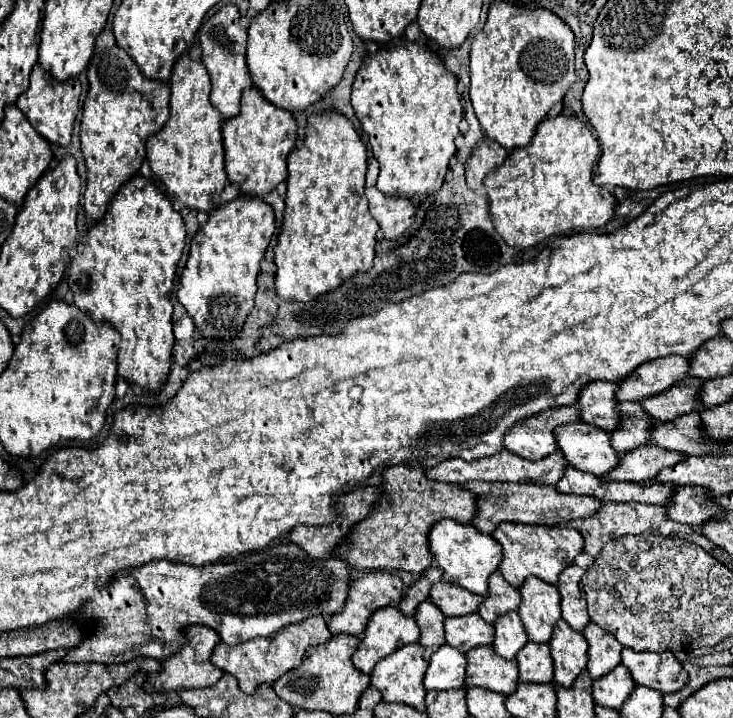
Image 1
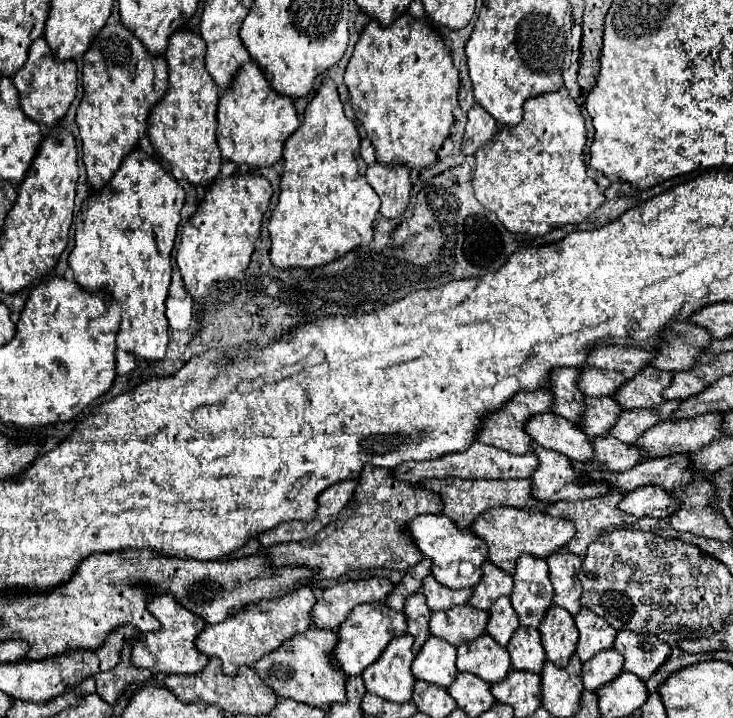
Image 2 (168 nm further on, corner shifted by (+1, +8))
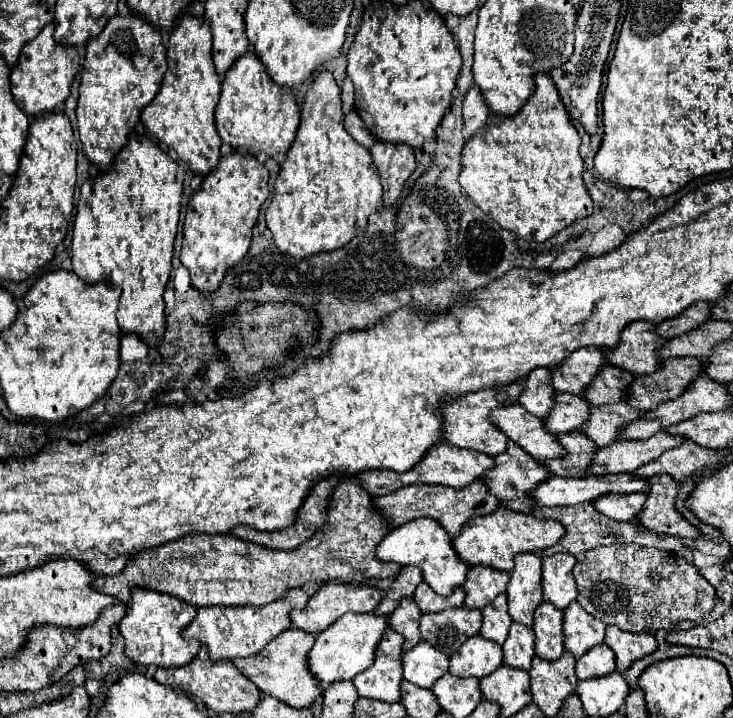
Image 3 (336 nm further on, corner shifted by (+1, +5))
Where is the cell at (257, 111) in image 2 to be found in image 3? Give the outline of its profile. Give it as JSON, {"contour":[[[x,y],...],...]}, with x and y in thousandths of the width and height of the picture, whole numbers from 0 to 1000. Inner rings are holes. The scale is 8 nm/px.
{"contour":[[[340,70],[307,100],[302,136],[293,150],[293,167],[304,198],[318,206],[334,203],[345,217],[372,217],[378,212],[389,214],[400,201],[408,178],[408,148],[397,123],[372,117],[356,84]]]}

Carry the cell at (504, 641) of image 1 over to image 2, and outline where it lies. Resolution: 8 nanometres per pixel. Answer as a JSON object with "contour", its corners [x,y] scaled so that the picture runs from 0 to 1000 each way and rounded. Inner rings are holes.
{"contour":[[[683,831],[673,840],[667,848],[667,868],[664,868],[664,882],[683,898],[689,901],[697,890],[697,884],[705,879],[708,862],[705,854],[694,837],[694,831]]]}

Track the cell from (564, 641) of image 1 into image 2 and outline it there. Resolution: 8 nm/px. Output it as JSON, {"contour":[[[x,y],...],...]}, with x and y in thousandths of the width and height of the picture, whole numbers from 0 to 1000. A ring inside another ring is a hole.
{"contour":[[[752,843],[746,859],[735,873],[735,882],[741,890],[741,904],[746,909],[746,918],[763,932],[776,926],[779,915],[784,912],[787,890],[790,890],[790,879],[776,851]]]}

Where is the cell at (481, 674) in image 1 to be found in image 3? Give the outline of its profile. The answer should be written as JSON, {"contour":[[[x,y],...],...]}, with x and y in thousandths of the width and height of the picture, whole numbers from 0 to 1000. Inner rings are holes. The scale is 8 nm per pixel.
{"contour":[[[643,886],[613,919],[613,936],[621,942],[659,944],[686,925],[686,905],[678,894]]]}

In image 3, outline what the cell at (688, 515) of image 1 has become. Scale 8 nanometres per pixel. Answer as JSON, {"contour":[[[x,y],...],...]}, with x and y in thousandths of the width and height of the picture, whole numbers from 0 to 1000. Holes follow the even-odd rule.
{"contour":[[[823,688],[820,694],[809,696],[809,705],[817,716],[836,721],[836,724],[853,724],[861,727],[874,713],[874,705],[880,702],[880,688]]]}

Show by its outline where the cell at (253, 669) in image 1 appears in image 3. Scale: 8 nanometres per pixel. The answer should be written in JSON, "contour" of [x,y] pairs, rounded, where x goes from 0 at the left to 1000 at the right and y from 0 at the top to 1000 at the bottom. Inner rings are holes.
{"contour":[[[411,819],[392,822],[381,836],[362,841],[362,844],[282,844],[271,847],[263,866],[250,877],[252,889],[269,889],[274,897],[285,903],[285,914],[291,919],[318,919],[326,914],[345,914],[362,903],[375,886],[381,886],[386,877],[397,872],[394,866],[394,850],[416,844],[422,830]]]}

